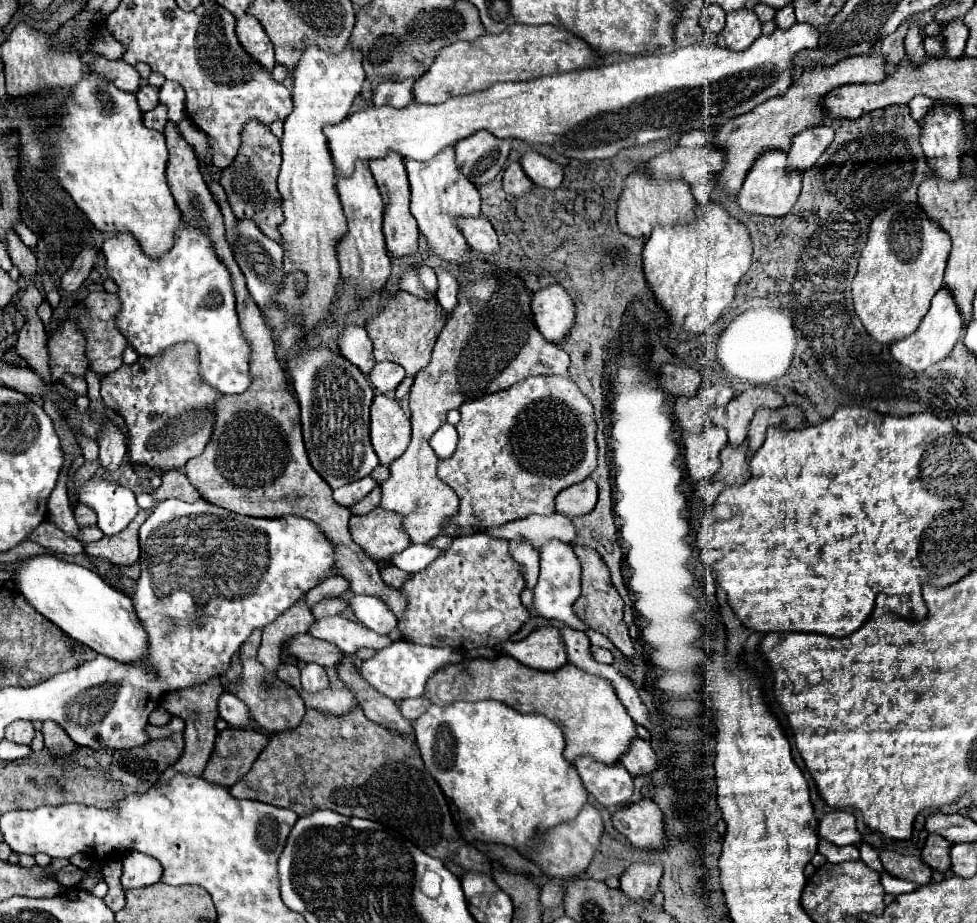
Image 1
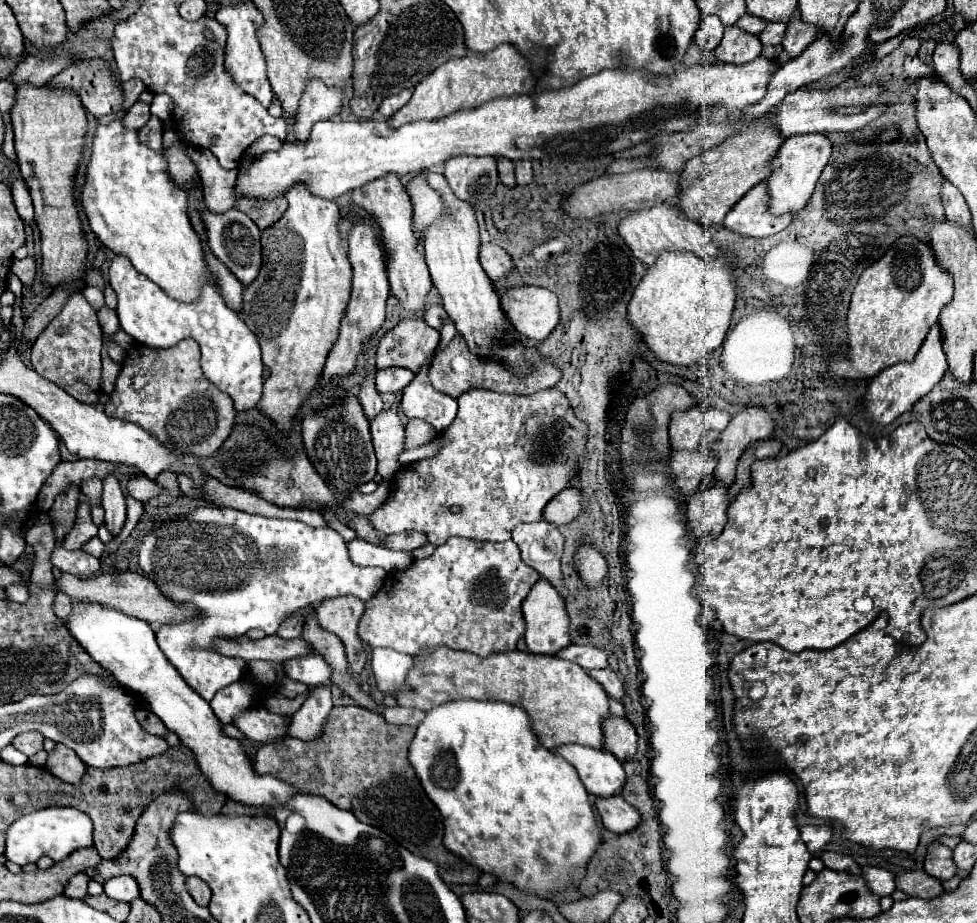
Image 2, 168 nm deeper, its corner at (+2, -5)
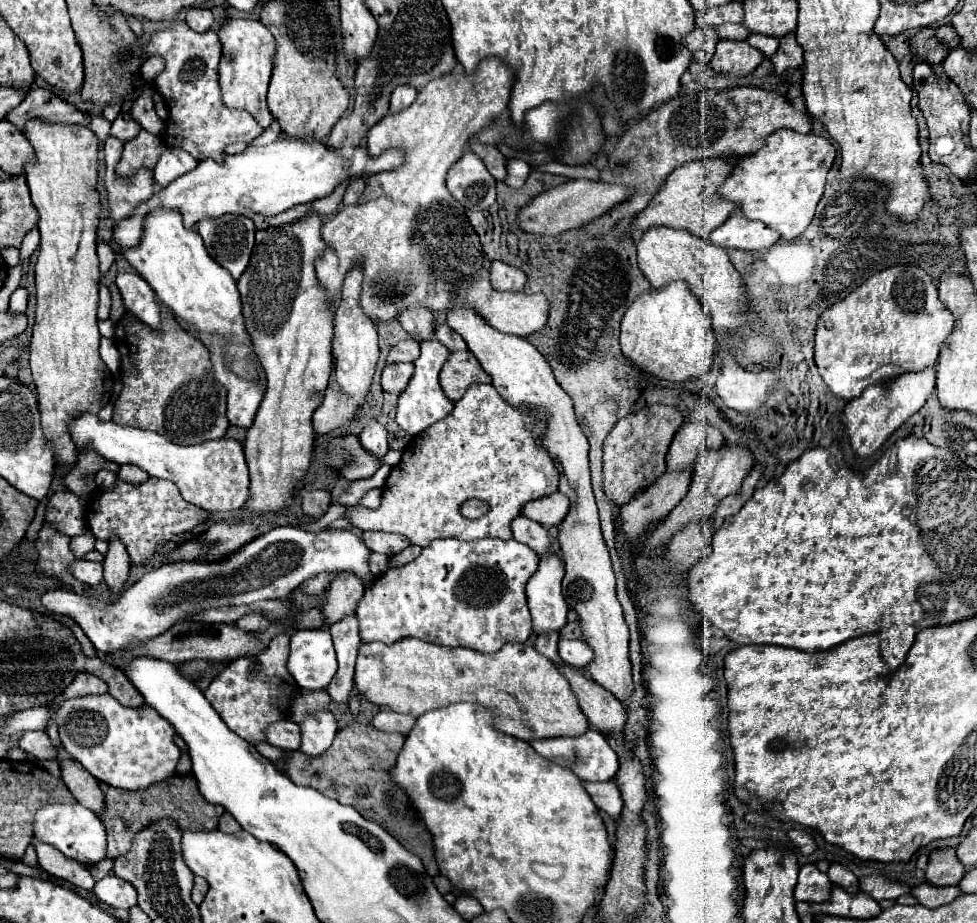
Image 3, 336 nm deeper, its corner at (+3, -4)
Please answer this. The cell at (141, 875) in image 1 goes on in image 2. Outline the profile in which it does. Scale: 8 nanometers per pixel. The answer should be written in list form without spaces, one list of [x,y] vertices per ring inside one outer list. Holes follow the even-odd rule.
[[[118,876],[118,878],[110,878],[104,882],[104,894],[118,902],[132,902],[134,898],[140,896],[140,888],[134,878]]]

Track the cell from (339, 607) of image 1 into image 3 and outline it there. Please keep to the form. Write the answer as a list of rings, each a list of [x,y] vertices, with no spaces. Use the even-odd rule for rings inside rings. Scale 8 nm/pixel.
[[[341,573],[341,579],[333,581],[333,587],[329,587],[325,595],[325,603],[321,605],[321,613],[325,615],[325,621],[333,625],[343,621],[349,615],[355,615],[363,593],[365,587],[359,579]]]

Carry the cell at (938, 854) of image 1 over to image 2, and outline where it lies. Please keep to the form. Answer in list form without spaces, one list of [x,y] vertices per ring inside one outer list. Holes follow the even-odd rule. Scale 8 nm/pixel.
[[[940,842],[928,844],[926,860],[924,860],[924,870],[938,880],[950,880],[956,874],[956,864],[952,860],[952,850],[946,848]]]

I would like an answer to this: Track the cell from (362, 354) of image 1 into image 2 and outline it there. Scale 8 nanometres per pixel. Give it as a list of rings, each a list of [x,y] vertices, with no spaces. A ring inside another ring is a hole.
[[[368,374],[362,382],[362,390],[360,390],[360,404],[364,408],[364,416],[368,420],[372,420],[374,416],[378,416],[378,412],[382,412],[382,400],[378,396],[378,390],[374,386],[374,380],[372,380],[372,374]]]

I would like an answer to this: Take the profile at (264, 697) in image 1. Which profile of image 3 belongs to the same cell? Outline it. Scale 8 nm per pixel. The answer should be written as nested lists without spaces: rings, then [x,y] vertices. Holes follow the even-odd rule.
[[[247,615],[247,617],[241,617],[237,623],[235,623],[239,629],[245,629],[247,633],[257,633],[257,631],[265,631],[271,623],[269,619],[261,619],[261,615]]]

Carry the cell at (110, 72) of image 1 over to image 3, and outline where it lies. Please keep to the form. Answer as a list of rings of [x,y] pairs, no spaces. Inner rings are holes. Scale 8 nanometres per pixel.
[[[45,87],[31,89],[25,101],[15,109],[11,109],[5,119],[13,121],[17,129],[23,129],[25,121],[33,117],[45,119],[49,123],[77,123],[77,125],[85,125],[91,119],[89,113],[79,111],[73,103],[65,101],[63,97],[51,93]]]

